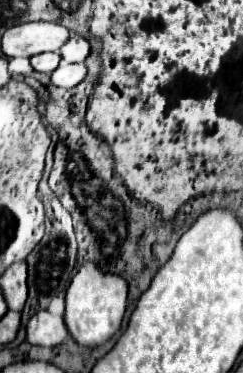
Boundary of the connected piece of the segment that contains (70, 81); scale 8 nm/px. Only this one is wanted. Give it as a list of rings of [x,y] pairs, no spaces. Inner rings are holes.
[[[64,61],[65,65],[57,67],[53,73],[51,73],[51,81],[59,87],[75,87],[79,85],[85,75],[87,75],[87,67],[85,67],[85,61],[83,63],[67,63]],[[75,64],[75,65],[69,65]]]

